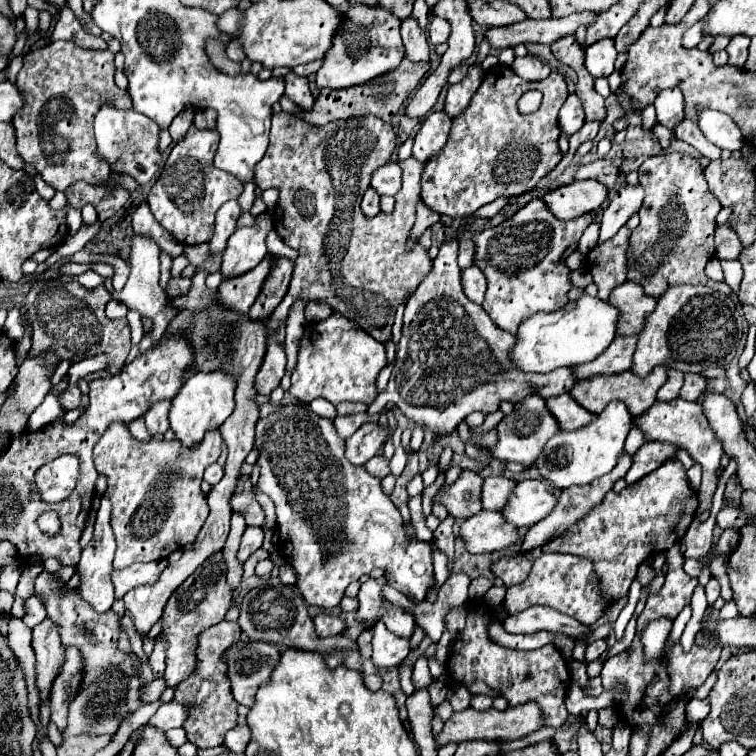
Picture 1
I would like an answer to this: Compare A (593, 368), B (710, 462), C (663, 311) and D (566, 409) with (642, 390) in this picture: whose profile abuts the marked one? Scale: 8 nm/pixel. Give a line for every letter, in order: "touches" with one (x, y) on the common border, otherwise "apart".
A: touches (603, 374)
B: touches (646, 410)
C: touches (650, 371)
D: touches (581, 404)

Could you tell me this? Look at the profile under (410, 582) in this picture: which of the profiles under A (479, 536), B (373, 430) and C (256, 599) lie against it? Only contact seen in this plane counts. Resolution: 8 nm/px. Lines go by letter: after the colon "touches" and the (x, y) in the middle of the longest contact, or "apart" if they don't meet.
A: apart
B: touches (348, 459)
C: touches (300, 594)

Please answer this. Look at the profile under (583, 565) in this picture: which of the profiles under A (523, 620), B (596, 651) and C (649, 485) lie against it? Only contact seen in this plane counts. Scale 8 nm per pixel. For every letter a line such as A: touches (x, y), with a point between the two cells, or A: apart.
A: touches (556, 610)
B: apart
C: touches (570, 554)

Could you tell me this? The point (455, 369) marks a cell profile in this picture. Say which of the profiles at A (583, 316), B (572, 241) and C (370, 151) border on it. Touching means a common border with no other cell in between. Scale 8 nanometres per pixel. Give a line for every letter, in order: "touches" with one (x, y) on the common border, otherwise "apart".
A: touches (530, 371)
B: touches (494, 322)
C: touches (425, 278)

